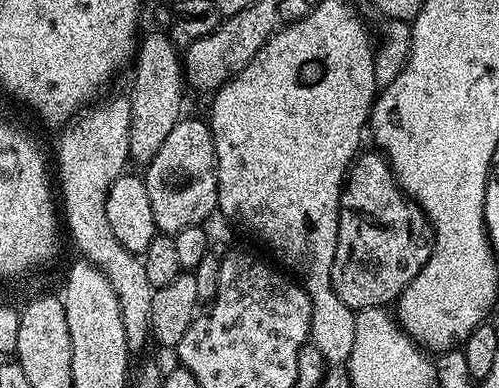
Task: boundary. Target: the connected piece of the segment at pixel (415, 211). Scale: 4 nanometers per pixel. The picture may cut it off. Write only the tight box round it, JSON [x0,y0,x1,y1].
[331,152,433,312]

